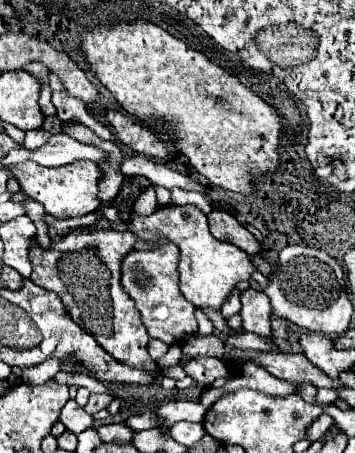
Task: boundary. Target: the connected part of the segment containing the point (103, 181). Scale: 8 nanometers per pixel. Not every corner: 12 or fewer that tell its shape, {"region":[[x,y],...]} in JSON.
{"region":[[98,163],[98,199],[106,207],[118,195],[124,177],[114,163]]}

